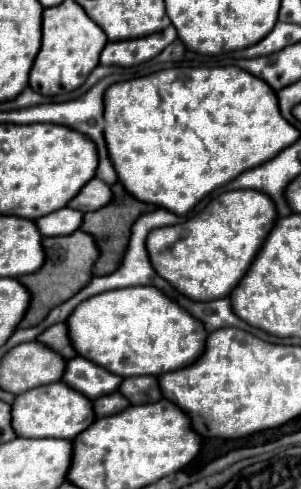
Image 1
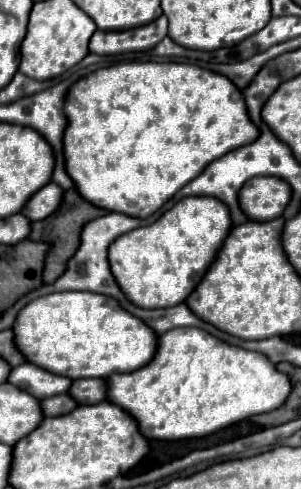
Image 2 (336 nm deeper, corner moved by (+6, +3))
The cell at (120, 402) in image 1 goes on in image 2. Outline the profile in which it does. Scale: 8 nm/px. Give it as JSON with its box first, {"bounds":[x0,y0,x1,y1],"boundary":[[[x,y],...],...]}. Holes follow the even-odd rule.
{"bounds":[41,394,77,416],"boundary":[[[57,394],[41,400],[43,416],[63,416],[69,414],[73,408],[77,408],[77,402],[69,394]]]}

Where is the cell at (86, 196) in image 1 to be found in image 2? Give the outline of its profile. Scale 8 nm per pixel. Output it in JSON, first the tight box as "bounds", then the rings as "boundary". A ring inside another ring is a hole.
{"bounds":[21,182,63,222],"boundary":[[[49,182],[27,200],[27,204],[21,208],[21,214],[27,216],[31,222],[43,220],[59,208],[61,198],[63,198],[63,190],[55,182]]]}

